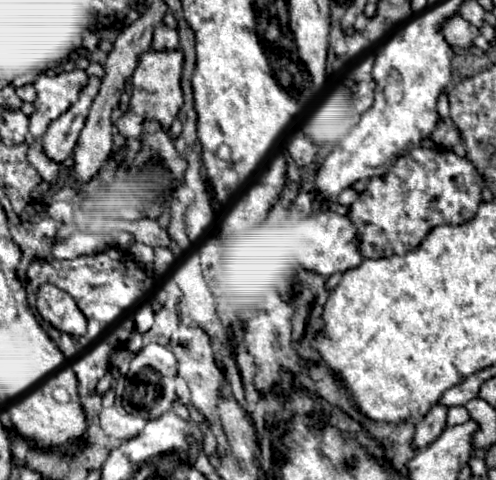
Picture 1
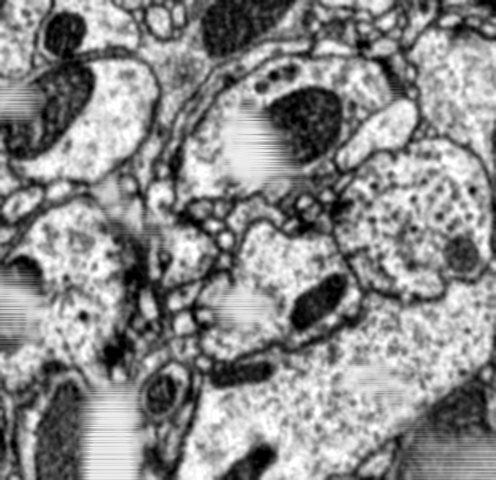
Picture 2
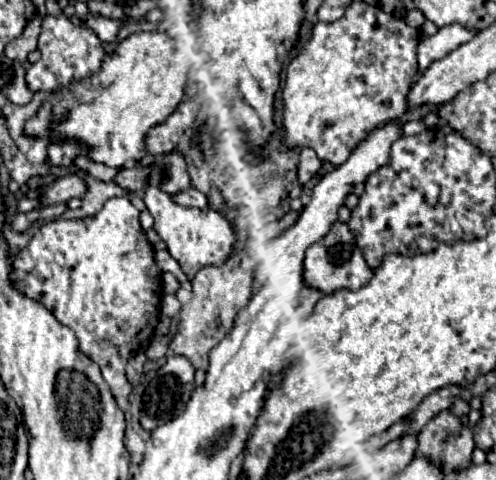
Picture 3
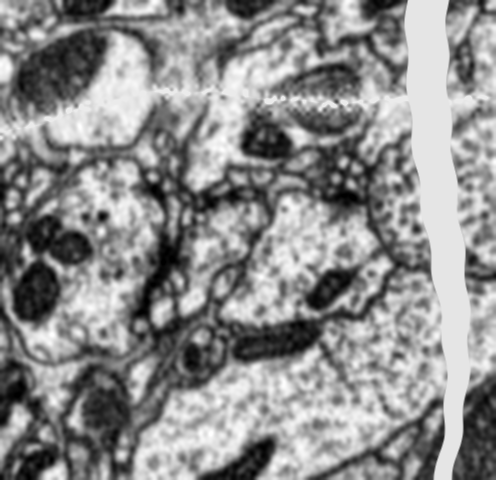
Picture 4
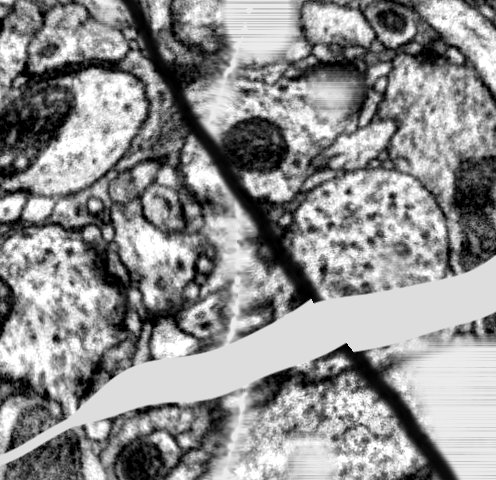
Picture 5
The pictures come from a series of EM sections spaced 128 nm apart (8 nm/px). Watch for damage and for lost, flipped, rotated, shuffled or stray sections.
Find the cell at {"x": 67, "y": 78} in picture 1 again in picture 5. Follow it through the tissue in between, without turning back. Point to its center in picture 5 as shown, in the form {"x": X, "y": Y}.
{"x": 8, "y": 59}

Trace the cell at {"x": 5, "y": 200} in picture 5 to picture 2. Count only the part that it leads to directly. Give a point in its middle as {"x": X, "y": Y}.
{"x": 15, "y": 208}

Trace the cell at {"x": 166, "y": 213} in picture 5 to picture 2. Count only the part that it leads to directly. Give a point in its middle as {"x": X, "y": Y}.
{"x": 199, "y": 211}

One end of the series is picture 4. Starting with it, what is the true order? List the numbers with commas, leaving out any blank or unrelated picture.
4, 2, 5, 3, 1

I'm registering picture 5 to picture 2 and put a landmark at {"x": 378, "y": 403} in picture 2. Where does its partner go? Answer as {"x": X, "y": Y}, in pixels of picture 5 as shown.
{"x": 373, "y": 452}

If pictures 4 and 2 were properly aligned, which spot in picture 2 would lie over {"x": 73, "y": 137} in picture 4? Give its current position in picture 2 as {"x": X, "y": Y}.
{"x": 33, "y": 182}

